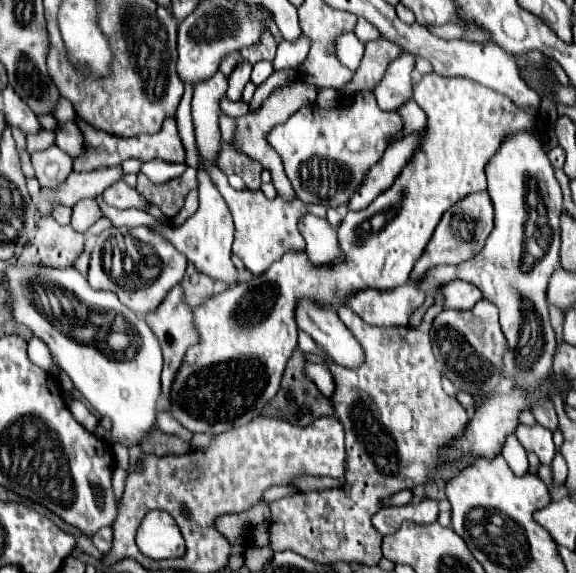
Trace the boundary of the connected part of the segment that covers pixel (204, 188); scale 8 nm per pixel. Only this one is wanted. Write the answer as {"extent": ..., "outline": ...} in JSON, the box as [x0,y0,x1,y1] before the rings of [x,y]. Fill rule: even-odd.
{"extent":[150,169,238,289],"outline":[[[198,169],[198,181],[200,181],[199,207],[196,213],[190,219],[186,219],[186,223],[180,227],[168,227],[168,225],[156,223],[150,229],[160,233],[162,237],[166,237],[177,250],[186,255],[188,263],[192,263],[196,267],[196,271],[208,275],[214,281],[222,281],[230,289],[238,283],[236,267],[230,259],[230,255],[232,255],[230,247],[232,247],[232,235],[234,235],[232,217],[228,213],[228,205],[218,193],[218,189],[212,185],[208,173],[204,173],[204,169]]]}

